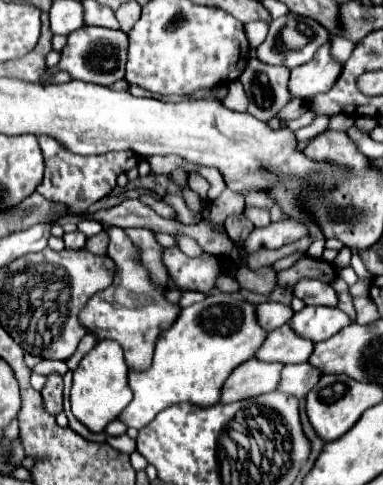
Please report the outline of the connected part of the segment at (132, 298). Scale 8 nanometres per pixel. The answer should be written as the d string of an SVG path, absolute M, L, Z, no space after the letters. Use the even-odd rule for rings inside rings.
M110 227L108 229L108 235L110 235L110 245L108 245L108 255L110 259L116 263L116 273L114 273L114 281L112 281L112 287L104 289L102 293L96 293L90 297L90 301L84 305L84 309L80 311L78 319L80 319L80 325L94 333L98 341L104 341L104 339L112 339L116 343L120 343L120 347L124 349L124 361L128 365L130 371L146 371L150 365L152 365L152 355L154 355L154 345L156 345L156 339L160 337L162 331L166 331L180 315L180 305L174 305L166 299L166 289L158 287L152 279L150 279L150 273L148 269L140 263L140 249L130 241L130 237L124 233L124 229L120 227Z

